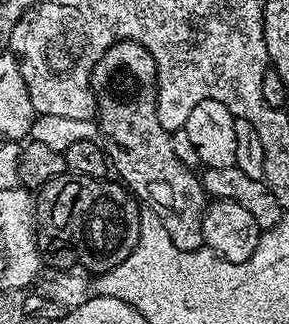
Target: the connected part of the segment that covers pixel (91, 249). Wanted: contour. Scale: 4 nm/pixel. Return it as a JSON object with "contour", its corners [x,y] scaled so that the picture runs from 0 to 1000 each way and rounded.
{"contour":[[[232,534],[128,580],[118,682],[131,769],[170,821],[363,843],[450,790],[484,731],[484,627],[419,562],[374,562]]]}

